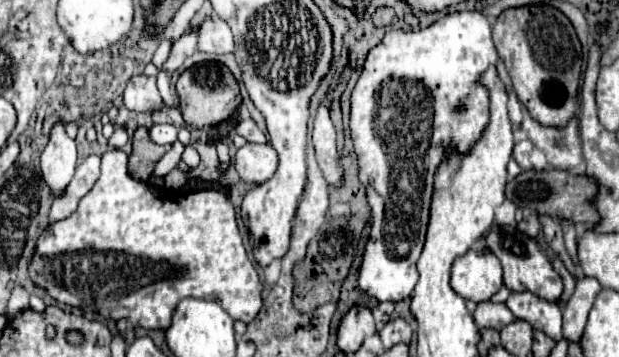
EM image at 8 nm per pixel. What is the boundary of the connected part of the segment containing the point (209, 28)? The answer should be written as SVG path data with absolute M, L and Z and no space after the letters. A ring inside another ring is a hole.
M205 19L199 35L199 51L205 53L233 53L233 33L221 19Z

